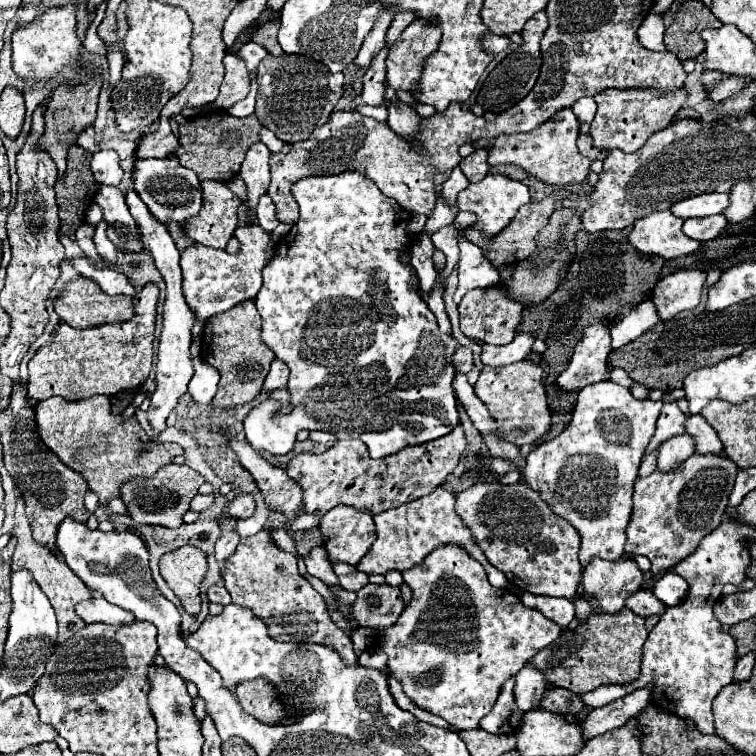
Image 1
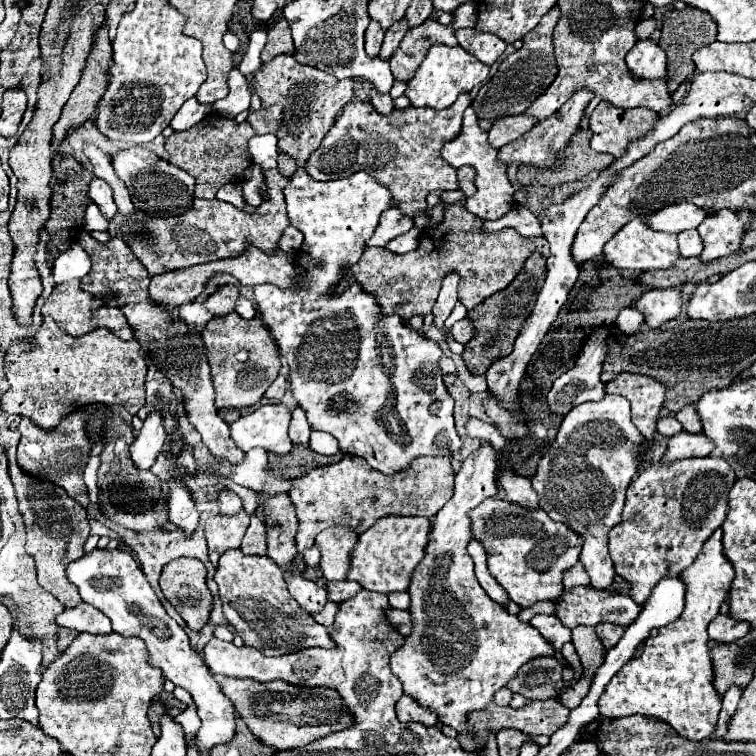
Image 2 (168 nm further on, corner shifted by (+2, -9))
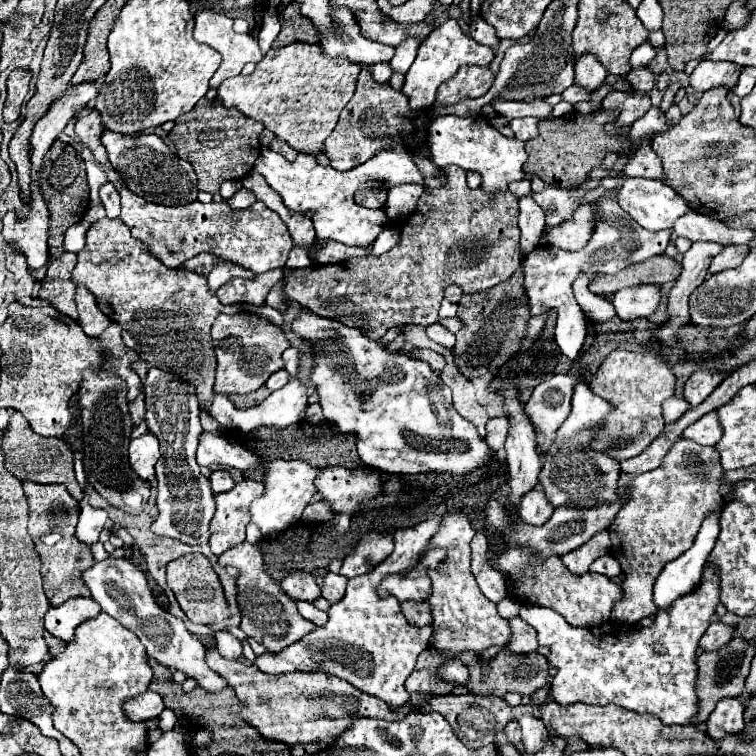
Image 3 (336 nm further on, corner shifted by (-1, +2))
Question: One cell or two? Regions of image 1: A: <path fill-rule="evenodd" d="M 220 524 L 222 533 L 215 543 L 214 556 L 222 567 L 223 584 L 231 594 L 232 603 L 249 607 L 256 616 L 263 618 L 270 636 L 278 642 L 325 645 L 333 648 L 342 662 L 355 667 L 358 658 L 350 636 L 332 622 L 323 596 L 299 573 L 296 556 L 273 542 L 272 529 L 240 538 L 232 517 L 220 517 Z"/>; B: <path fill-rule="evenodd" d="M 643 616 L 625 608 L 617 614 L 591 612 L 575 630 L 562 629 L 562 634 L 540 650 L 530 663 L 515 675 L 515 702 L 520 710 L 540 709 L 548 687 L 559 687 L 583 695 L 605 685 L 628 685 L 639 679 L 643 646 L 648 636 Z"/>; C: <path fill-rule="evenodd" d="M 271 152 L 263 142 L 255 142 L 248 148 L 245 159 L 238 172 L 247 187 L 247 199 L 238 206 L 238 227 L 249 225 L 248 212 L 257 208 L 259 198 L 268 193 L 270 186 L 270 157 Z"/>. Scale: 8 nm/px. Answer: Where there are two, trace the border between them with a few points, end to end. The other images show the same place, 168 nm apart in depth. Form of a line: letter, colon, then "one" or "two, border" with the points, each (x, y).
A: two, border (240, 538), (234, 552), (221, 566)
B: two, border (530, 663), (543, 672), (544, 678), (549, 685)
C: one

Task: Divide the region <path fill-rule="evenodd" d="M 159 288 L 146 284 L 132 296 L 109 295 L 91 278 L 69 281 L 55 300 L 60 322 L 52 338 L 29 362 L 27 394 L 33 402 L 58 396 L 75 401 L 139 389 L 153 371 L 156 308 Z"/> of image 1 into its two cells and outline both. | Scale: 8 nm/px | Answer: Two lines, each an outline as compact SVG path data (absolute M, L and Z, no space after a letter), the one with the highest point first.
M85 276L69 281L65 285L62 294L55 300L54 306L55 312L61 319L60 321L66 322L73 328L80 329L130 320L134 315L132 296L126 296L125 294L109 295L99 287L97 282Z
M146 284L132 295L134 315L130 320L101 324L93 328L73 328L60 321L52 338L41 346L29 362L27 394L33 402L58 396L75 401L96 395L116 395L139 389L153 371L156 308L159 288Z

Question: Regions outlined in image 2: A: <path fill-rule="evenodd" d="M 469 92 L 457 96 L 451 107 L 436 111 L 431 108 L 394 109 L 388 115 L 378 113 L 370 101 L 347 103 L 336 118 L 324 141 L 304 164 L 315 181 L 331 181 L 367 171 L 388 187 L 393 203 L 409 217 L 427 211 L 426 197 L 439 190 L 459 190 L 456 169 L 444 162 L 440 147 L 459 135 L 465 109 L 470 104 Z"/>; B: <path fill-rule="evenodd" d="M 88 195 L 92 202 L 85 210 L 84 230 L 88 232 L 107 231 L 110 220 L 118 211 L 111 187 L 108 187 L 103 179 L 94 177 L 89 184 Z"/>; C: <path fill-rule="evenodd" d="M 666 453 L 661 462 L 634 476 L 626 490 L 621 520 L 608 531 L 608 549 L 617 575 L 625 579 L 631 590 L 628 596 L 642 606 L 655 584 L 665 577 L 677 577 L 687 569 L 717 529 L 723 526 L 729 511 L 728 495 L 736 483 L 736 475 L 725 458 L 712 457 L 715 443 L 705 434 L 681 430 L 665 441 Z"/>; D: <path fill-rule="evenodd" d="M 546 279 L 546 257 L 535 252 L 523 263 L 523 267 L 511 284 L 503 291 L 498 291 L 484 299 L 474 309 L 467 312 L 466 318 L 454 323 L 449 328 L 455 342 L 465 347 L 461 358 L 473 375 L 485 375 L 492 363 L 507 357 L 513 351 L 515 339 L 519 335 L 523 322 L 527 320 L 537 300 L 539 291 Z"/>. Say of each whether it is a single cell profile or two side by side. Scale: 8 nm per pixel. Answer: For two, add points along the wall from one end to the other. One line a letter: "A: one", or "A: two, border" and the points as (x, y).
A: one
B: two, border (91, 202), (99, 209), (102, 216), (109, 220)
C: two, border (710, 455), (683, 458), (670, 463), (660, 462)
D: two, border (466, 317), (471, 324), (472, 333), (464, 346)

